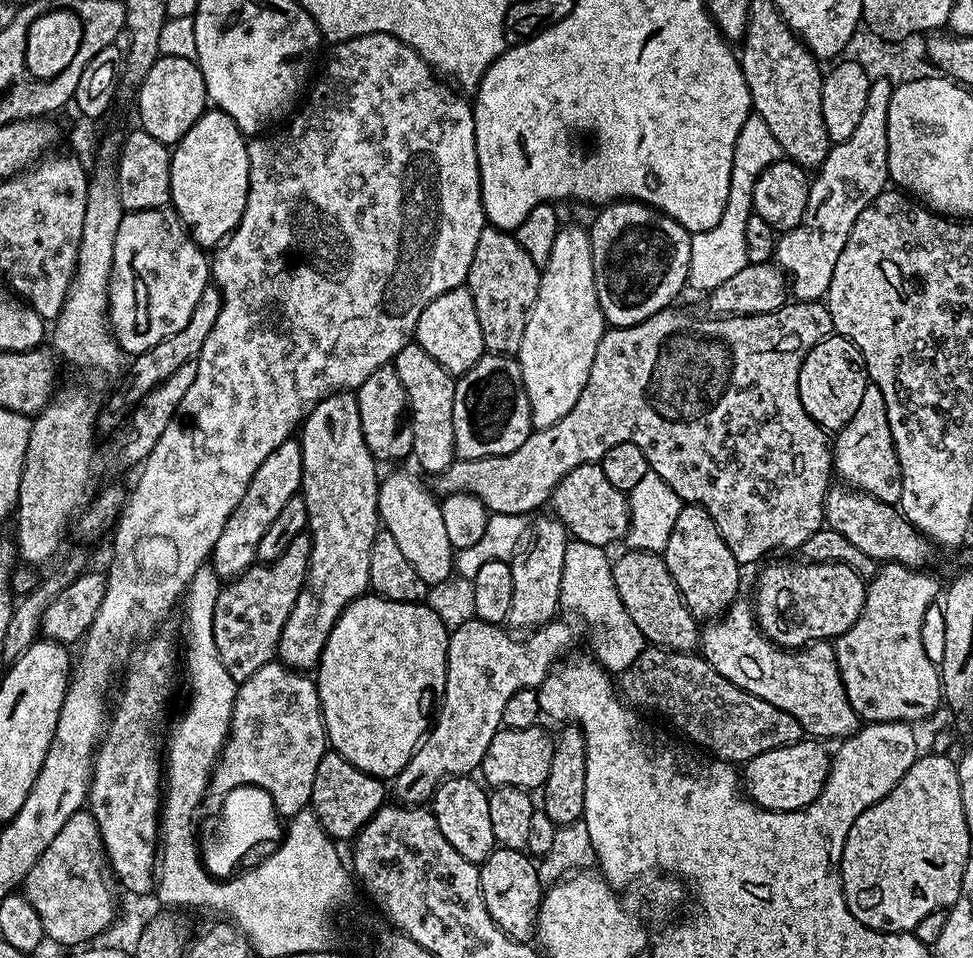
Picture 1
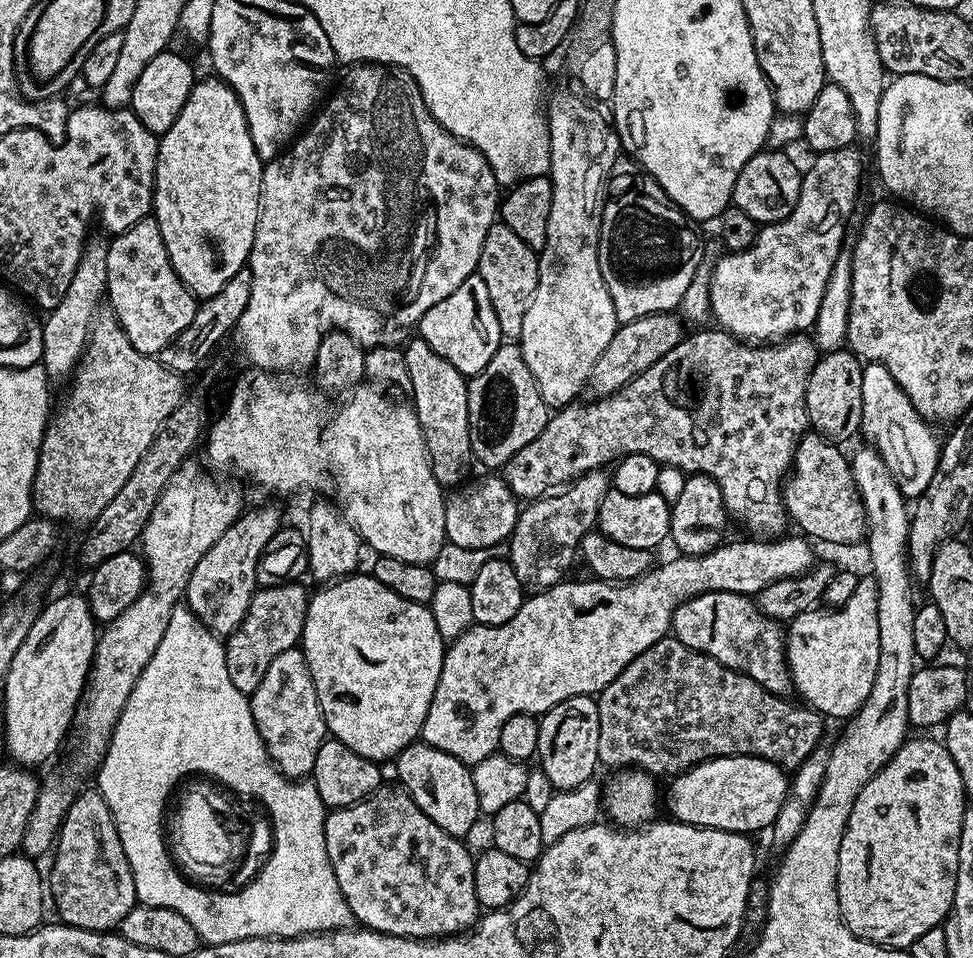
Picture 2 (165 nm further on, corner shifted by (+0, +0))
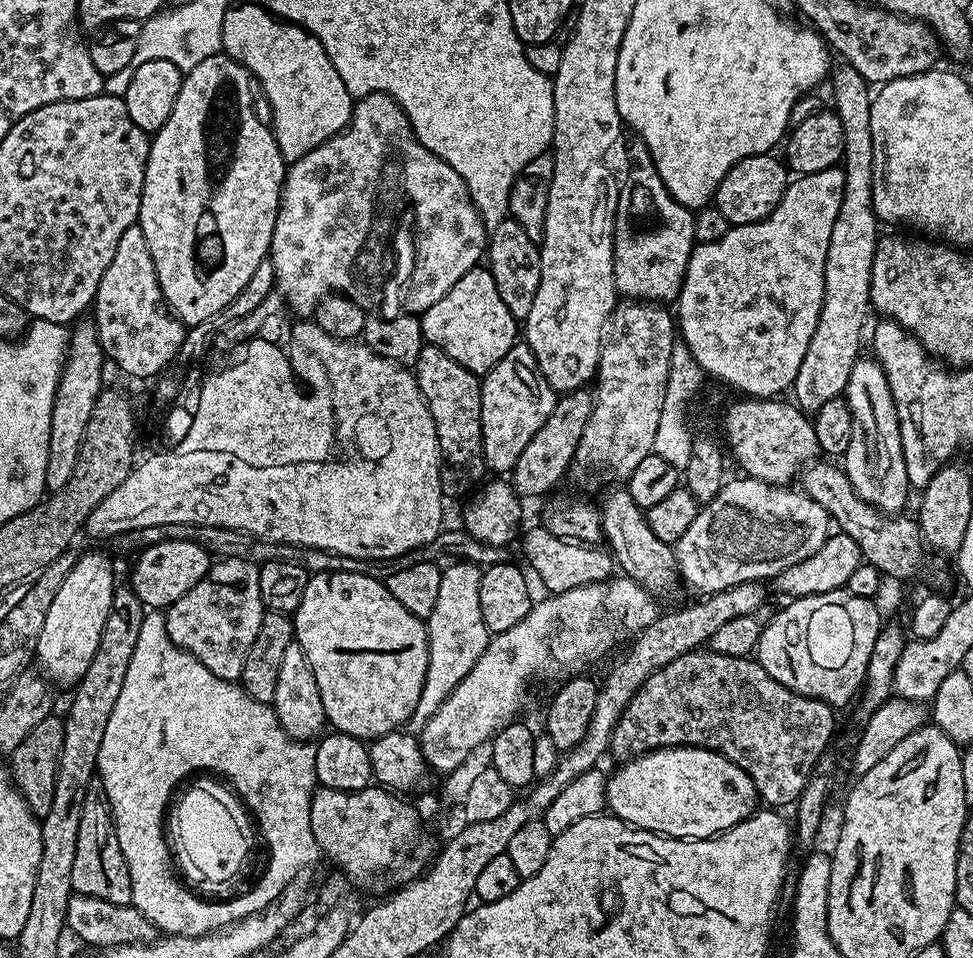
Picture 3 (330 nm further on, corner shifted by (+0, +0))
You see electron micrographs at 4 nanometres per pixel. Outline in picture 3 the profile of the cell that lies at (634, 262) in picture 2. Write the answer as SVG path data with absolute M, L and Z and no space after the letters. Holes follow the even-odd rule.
M633 143L628 152L629 172L622 176L618 206L614 210L612 222L612 249L614 250L614 282L617 293L628 300L641 302L672 302L680 295L680 287L690 262L692 249L696 247L694 238L693 213L681 206L666 190L658 170L654 166L648 147Z

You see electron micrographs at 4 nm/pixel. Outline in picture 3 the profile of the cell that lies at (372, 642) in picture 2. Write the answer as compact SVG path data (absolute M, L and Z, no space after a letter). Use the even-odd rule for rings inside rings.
M317 572L309 575L306 590L302 594L302 602L294 613L294 640L302 646L306 658L310 662L310 670L314 670L314 682L318 682L318 690L322 694L324 719L337 732L345 732L357 736L359 740L371 742L380 736L403 729L408 719L414 714L418 700L422 696L423 683L426 682L428 666L428 629L425 621L419 620L406 606L400 605L398 598L390 594L387 583L383 579L354 574L353 572Z

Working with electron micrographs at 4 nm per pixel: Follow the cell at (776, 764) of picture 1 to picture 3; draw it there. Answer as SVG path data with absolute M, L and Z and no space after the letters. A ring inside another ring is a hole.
M657 748L655 752L646 752L642 756L636 756L632 760L623 761L616 773L608 776L608 802L607 811L630 824L634 828L640 828L643 832L659 832L661 836L673 836L675 840L706 840L720 833L730 830L738 822L742 822L758 808L756 787L751 778L742 771L734 762L730 762L721 752L713 752L710 748Z

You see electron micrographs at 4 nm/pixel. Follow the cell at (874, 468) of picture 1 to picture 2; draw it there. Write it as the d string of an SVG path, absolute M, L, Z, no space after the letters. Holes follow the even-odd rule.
M871 362L864 364L862 374L862 422L860 432L867 443L875 447L876 453L886 462L890 474L896 480L900 493L905 498L921 496L934 478L942 447L941 437L936 437L933 425L920 417L918 410L906 398L906 394L894 382L886 366Z

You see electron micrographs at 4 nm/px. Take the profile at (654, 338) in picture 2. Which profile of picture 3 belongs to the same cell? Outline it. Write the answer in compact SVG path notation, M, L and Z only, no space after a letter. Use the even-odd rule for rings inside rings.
M577 390L563 393L557 399L554 410L546 422L542 422L542 430L530 438L526 450L518 454L518 462L510 473L510 483L521 498L528 496L544 496L573 467L578 450L578 442L582 442L582 430L586 430L586 422L592 413L594 396L591 391Z

